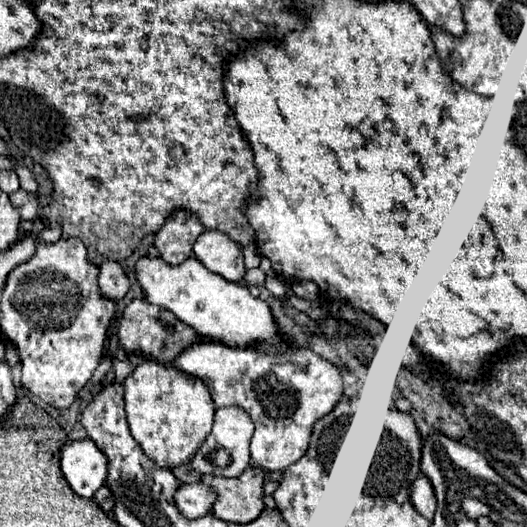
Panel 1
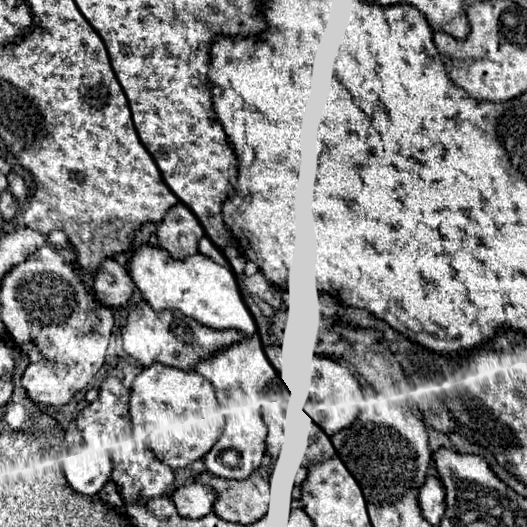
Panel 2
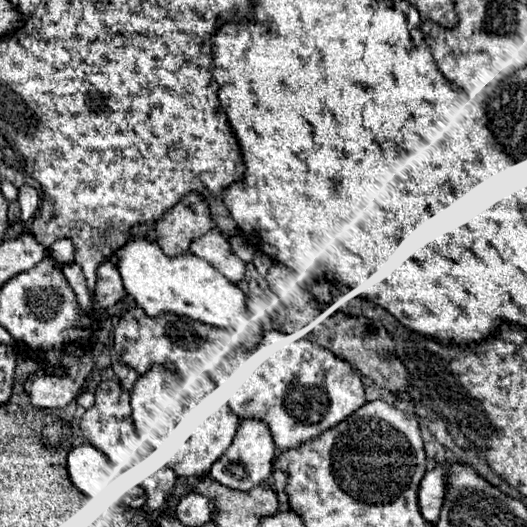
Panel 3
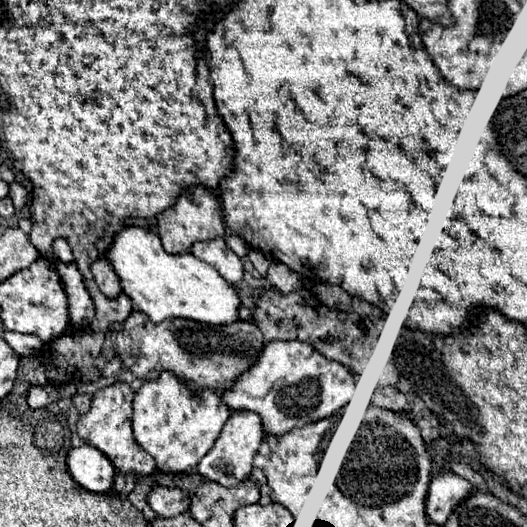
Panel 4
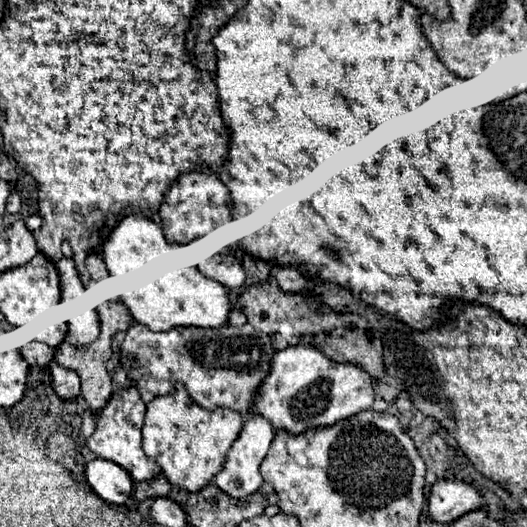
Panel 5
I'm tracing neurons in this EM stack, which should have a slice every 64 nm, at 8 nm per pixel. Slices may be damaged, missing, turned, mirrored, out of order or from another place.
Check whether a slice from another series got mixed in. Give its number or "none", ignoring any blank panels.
none

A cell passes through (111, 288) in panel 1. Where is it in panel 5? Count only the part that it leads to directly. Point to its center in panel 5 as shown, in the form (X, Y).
(97, 268)

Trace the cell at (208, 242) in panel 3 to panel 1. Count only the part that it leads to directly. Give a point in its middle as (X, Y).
(216, 250)

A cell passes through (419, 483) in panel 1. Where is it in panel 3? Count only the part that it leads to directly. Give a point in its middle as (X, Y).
(432, 494)

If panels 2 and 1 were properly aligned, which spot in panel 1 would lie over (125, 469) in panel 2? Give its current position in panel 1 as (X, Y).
(121, 471)

